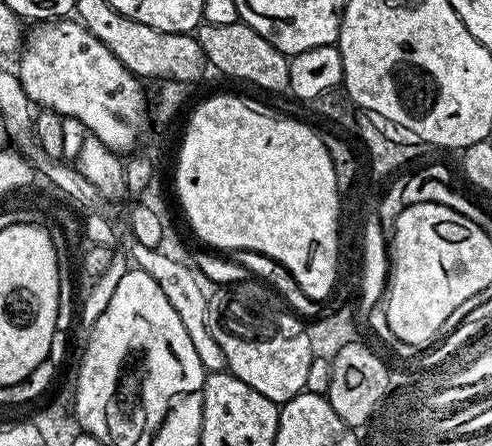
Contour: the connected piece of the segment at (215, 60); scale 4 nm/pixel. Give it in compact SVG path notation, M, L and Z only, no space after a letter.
M241 22L229 24L228 26L212 26L208 23L201 23L196 29L198 45L202 47L202 54L207 65L210 64L218 72L231 76L234 80L243 80L246 84L255 84L266 92L285 93L290 87L288 82L288 70L290 62L286 55L272 42L260 38L256 30Z

